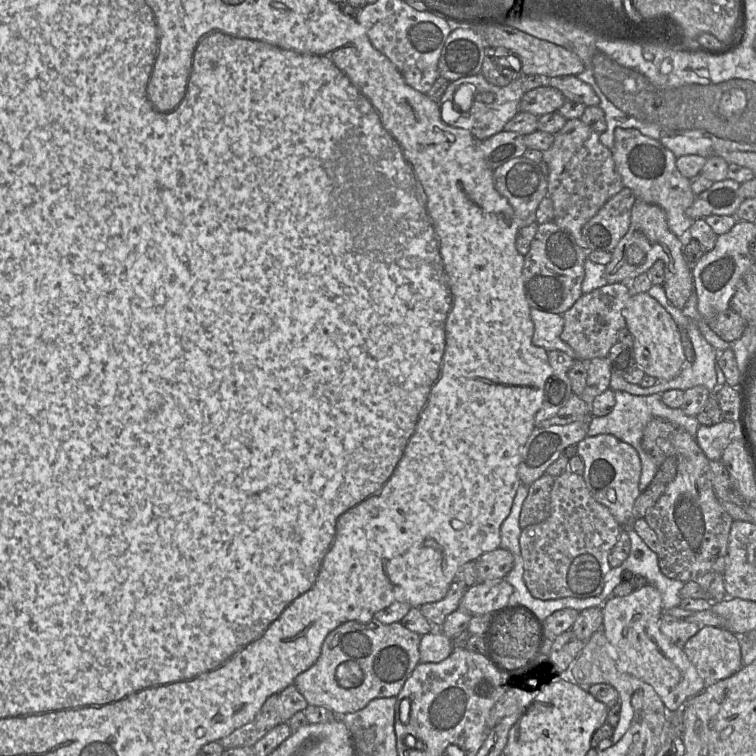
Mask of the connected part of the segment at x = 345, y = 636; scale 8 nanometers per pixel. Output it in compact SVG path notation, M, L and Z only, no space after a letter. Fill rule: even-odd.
M375 618L368 623L345 622L326 636L317 661L299 674L293 684L308 705L327 708L337 716L359 711L376 698L396 697L399 694L406 680L420 663L420 641L419 634L408 630L400 622L383 624Z

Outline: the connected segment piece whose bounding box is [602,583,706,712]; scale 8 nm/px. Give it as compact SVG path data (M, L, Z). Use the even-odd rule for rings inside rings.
M651 584L624 597L610 597L602 605L602 629L614 655L617 668L653 687L668 712L685 703L706 686L684 650L672 644L660 631L663 614L660 592Z

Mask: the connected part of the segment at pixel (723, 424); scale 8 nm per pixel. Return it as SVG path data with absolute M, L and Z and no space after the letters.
M723 420L712 426L700 425L696 441L710 461L721 460L723 450L732 438L739 435L738 422Z

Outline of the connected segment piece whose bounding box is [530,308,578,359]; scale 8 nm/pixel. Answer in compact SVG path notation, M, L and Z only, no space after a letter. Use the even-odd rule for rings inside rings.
M531 308L530 317L534 324L532 342L547 352L559 350L571 358L578 359L576 352L561 339L564 318L561 314Z

